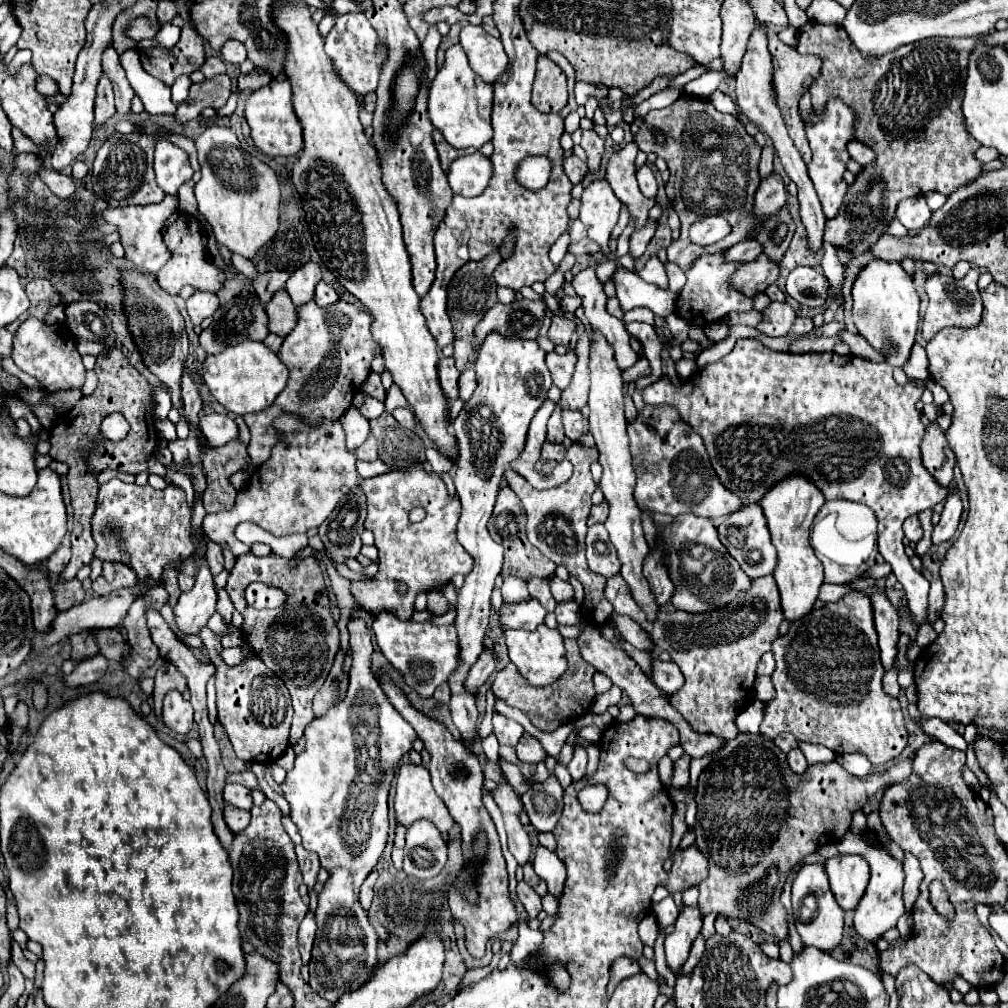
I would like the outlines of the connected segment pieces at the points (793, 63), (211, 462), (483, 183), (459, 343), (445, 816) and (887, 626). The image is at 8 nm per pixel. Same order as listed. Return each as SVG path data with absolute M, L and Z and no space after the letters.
M765 25L765 33L769 35L769 53L773 57L773 91L777 91L777 105L781 107L781 115L785 119L789 137L793 139L793 145L797 147L797 151L801 153L801 157L805 159L805 163L811 161L811 149L805 137L805 129L803 129L803 121L799 117L799 99L803 95L803 91L809 87L809 83L815 79L815 75L821 69L821 59L817 59L817 55L799 55L797 49L785 45L779 41L777 31L769 25Z
M235 417L239 425L239 437L225 447L217 447L203 455L203 469L207 473L207 491L203 494L203 504L207 513L231 511L237 491L229 485L229 477L247 465L247 445L249 429L243 417Z
M475 151L471 155L455 159L447 177L453 193L459 193L463 197L477 197L481 191L485 191L489 179L493 177L493 163L481 151Z
M499 253L487 255L481 261L469 261L465 263L451 279L449 287L447 287L447 315L451 319L453 325L453 333L455 333L455 365L459 371L465 371L471 355L473 355L473 335L475 335L475 327L481 321L481 315L485 315L485 311L489 311L489 307L495 307L499 303L497 299L497 283L493 279L493 271L495 267L503 261L503 257Z
M413 763L399 767L395 815L403 827L409 827L417 819L429 819L441 833L447 833L455 825L449 809L431 785L429 771Z
M877 591L871 593L873 603L873 619L875 629L879 633L879 649L881 649L881 663L885 669L891 669L897 655L897 639L899 639L899 615L893 603L887 599L885 593Z

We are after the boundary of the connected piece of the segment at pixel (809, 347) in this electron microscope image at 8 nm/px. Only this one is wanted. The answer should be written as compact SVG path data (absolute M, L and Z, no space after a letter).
M839 337L833 339L801 339L799 343L791 345L791 353L825 353L833 351L833 345L839 341Z

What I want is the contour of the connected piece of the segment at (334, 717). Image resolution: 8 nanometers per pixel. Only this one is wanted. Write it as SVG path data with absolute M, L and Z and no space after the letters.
M363 619L349 621L349 651L353 655L353 665L349 671L349 689L341 703L329 709L327 715L321 719L313 719L305 729L305 751L301 751L295 759L295 767L287 773L285 781L281 783L283 797L291 805L291 819L299 827L303 837L303 847L307 851L315 851L319 855L321 867L331 873L329 881L325 883L323 893L319 893L319 907L317 907L317 937L315 949L337 949L337 959L311 961L311 981L309 985L317 995L323 999L341 997L341 993L355 991L365 983L377 965L377 935L375 929L367 921L367 913L359 905L359 887L363 885L365 877L377 865L385 843L387 843L387 795L395 775L395 767L399 765L401 757L413 749L413 741L417 733L413 727L395 711L389 703L387 695L383 693L379 679L371 669L371 631L367 629Z

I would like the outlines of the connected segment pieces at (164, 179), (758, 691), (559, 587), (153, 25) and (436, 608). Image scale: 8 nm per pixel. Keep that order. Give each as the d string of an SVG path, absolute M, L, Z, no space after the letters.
M157 141L155 145L155 175L157 185L169 193L175 195L177 189L193 177L193 169L189 163L189 157L183 149L175 147L167 141Z
M763 676L755 681L755 697L759 701L769 701L769 699L773 699L773 695L775 695L775 691L773 691L770 676Z
M551 575L549 577L549 585L551 585L551 593L553 593L553 597L555 597L557 603L573 599L573 587L567 581L559 579L557 575Z
M135 19L135 21L129 25L127 33L129 33L129 37L133 37L133 39L151 39L151 37L155 37L155 35L157 35L159 27L161 27L161 23L159 23L159 21Z
M431 591L427 593L427 609L435 615L443 615L449 609L449 605L447 605L447 599L439 591Z

